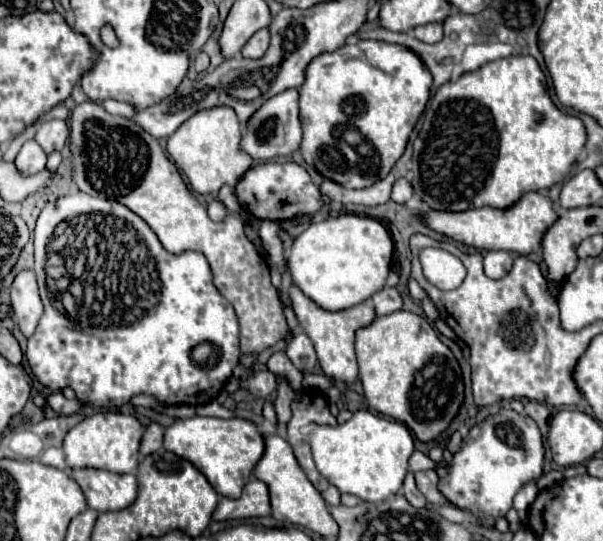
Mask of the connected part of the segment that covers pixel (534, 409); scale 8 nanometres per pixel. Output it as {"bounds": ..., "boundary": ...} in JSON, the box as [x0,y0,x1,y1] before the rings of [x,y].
{"bounds":[524,402,550,438],"boundary":[[[528,402],[524,408],[526,408],[526,414],[538,424],[538,428],[542,430],[542,434],[544,434],[544,438],[546,438],[546,434],[548,434],[550,410],[548,410],[544,404],[540,404],[540,402]]]}

